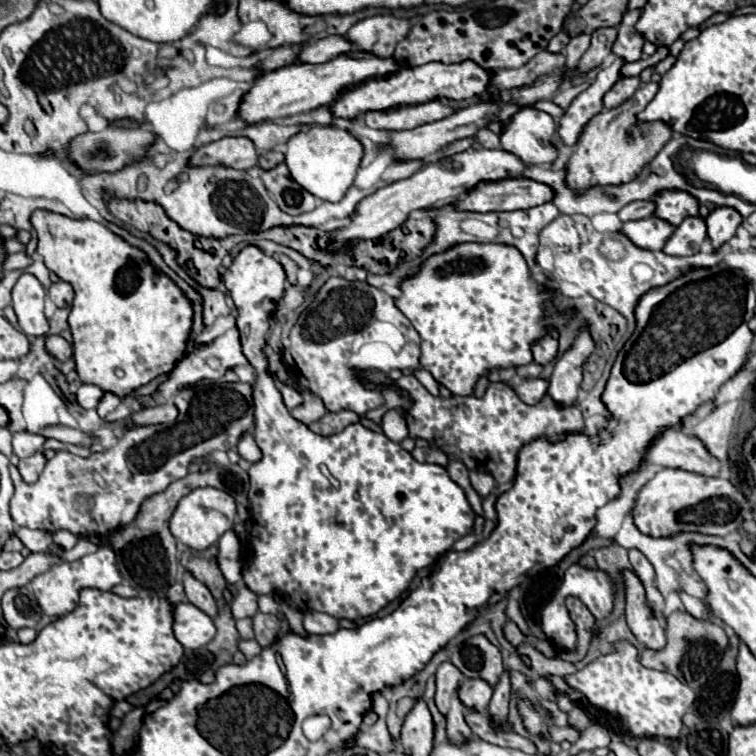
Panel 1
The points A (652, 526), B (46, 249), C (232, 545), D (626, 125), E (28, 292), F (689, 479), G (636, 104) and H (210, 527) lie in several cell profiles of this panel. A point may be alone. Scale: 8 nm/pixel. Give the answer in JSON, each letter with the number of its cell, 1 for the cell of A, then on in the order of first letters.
{"A":1,"B":2,"C":3,"D":4,"E":5,"F":1,"G":4,"H":6}

